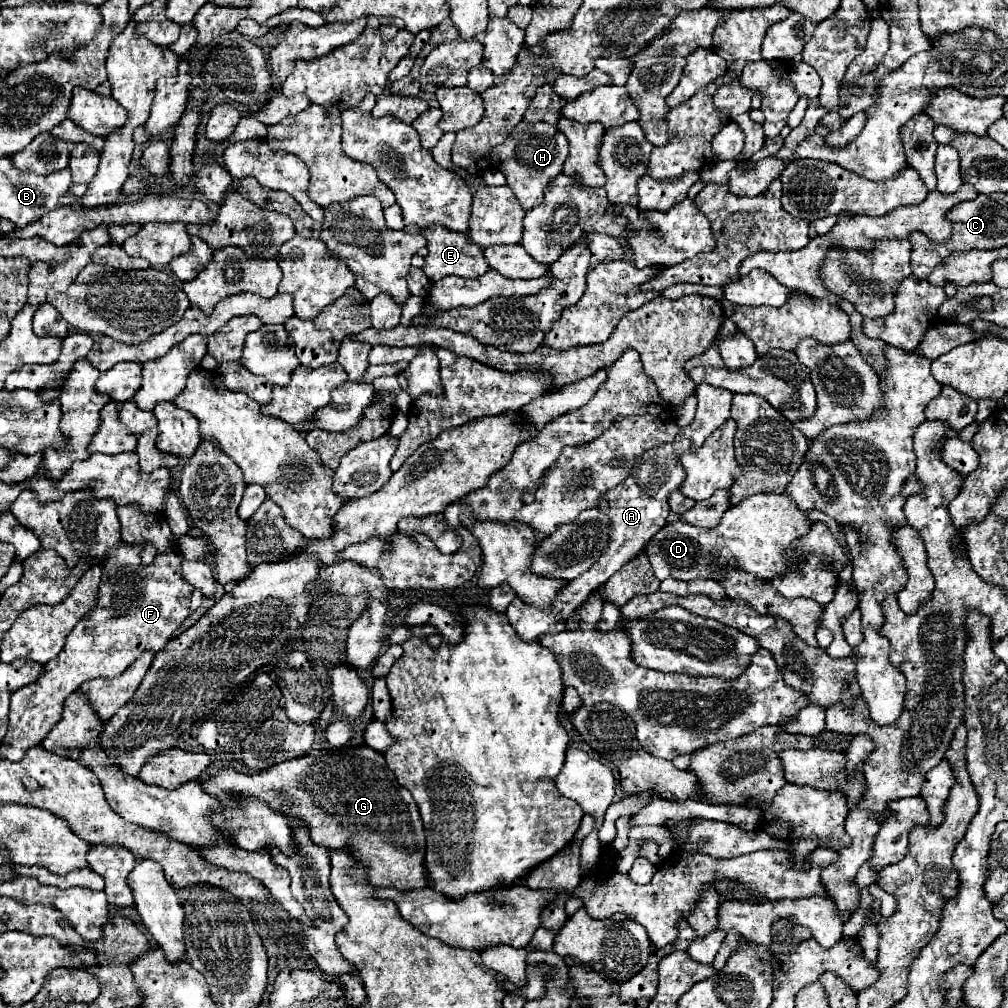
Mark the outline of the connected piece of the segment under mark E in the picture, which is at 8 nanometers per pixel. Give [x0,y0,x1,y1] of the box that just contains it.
[421,226,489,282]

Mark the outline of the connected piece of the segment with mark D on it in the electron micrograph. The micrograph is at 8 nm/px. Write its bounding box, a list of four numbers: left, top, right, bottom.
[645,494,813,582]

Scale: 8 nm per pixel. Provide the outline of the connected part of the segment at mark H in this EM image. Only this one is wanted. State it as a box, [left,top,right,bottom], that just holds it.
[491,122,567,210]

